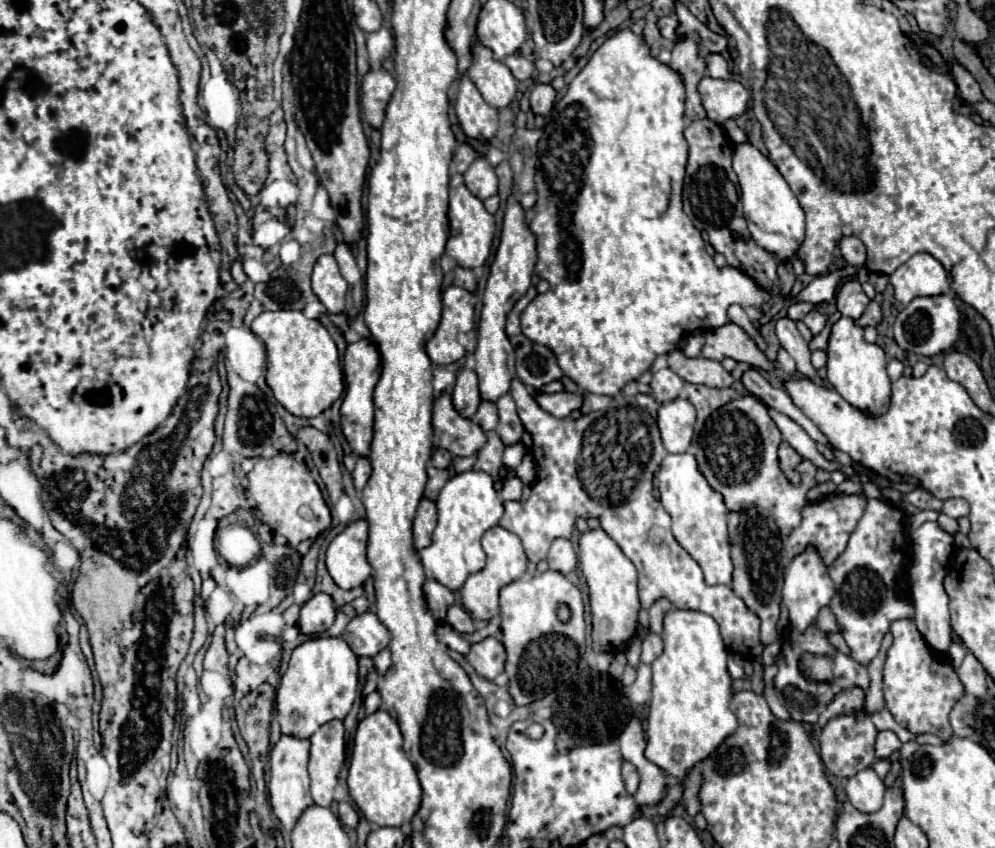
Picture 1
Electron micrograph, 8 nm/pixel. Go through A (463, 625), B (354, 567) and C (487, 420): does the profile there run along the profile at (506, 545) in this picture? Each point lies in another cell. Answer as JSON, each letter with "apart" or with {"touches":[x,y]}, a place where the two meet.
{"A":{"touches":[467,611]},"B":"apart","C":"apart"}

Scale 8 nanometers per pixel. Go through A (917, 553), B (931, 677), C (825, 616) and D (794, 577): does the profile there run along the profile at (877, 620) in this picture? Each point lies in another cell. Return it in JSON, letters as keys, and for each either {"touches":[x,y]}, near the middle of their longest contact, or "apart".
{"A":{"touches":[913,605]},"B":{"touches":[897,620]},"C":{"touches":[835,618]},"D":{"touches":[833,583]}}

